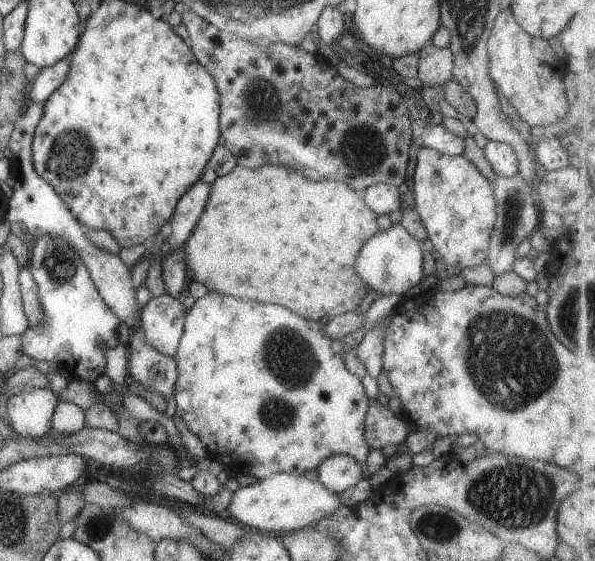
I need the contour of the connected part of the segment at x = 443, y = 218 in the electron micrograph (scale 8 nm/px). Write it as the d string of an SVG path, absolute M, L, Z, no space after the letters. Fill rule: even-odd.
M421 147L416 153L414 174L415 209L434 250L448 266L474 268L487 262L488 249L496 225L496 197L491 183L466 157L448 156Z

